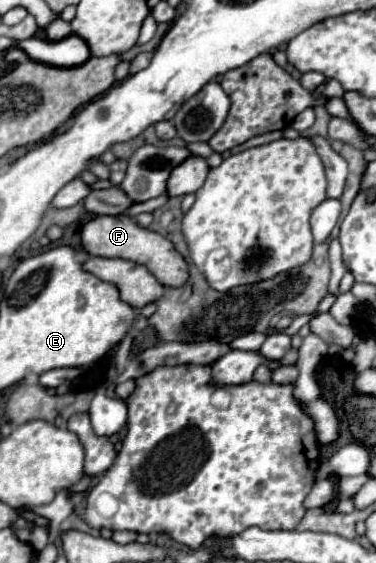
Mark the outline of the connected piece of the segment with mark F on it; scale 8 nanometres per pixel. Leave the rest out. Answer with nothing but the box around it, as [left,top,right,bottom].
[82,214,188,286]

